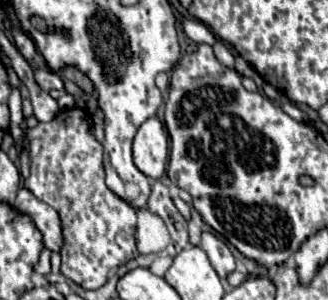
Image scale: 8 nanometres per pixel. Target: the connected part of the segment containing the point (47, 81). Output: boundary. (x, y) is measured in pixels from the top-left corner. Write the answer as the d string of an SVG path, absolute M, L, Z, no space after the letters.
M47 67L45 69L37 69L35 71L35 81L39 83L39 87L41 89L45 89L45 91L49 91L49 89L65 89L65 85L63 85L63 79L55 73L55 71L49 71Z

